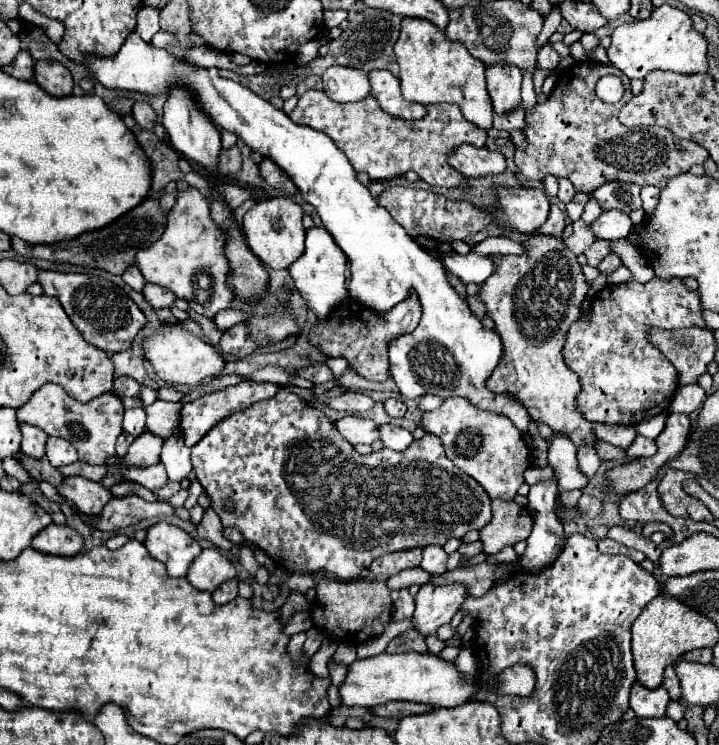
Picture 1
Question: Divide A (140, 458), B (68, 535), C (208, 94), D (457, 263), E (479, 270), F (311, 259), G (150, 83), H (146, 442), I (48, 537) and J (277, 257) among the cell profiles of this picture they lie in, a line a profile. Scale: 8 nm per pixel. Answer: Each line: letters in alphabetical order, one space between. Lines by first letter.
A H
B I
C G
D E
F
J

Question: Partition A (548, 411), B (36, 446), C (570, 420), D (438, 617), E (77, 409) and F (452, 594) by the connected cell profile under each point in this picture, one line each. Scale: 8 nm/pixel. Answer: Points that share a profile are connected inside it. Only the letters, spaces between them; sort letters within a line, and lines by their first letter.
A C
B
D F
E

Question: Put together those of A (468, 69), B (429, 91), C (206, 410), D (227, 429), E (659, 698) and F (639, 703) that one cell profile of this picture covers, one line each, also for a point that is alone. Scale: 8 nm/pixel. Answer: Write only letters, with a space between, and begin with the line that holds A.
A B
C
D
E F

